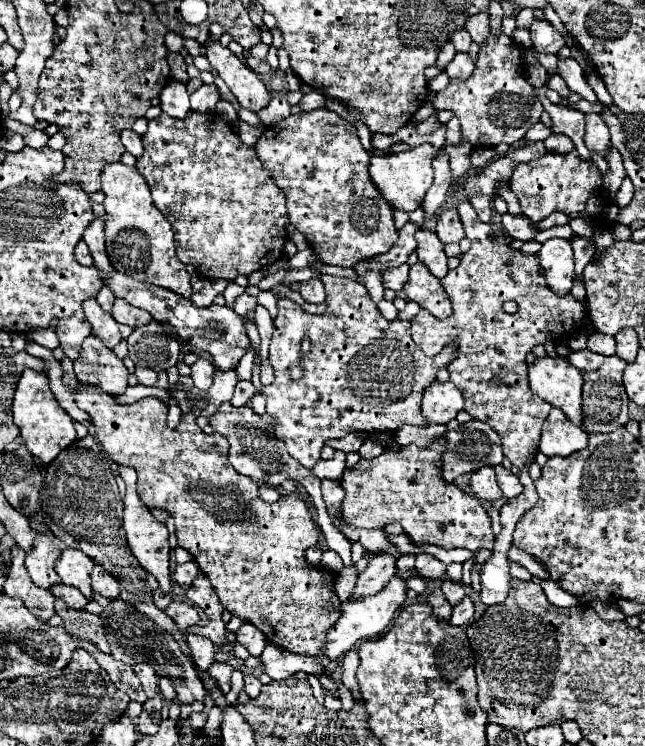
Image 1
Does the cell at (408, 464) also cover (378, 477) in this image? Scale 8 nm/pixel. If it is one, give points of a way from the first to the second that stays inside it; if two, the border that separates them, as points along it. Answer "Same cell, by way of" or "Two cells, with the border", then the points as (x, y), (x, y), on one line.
Same cell, by way of (394, 465)

